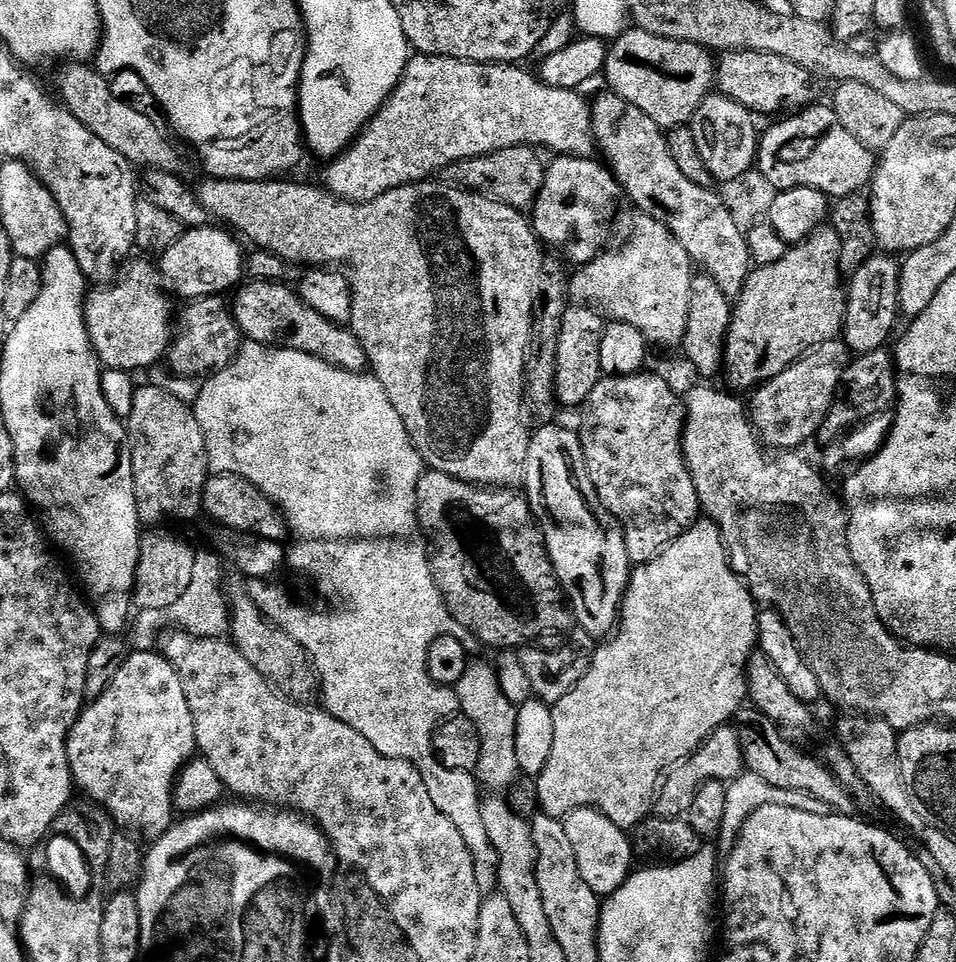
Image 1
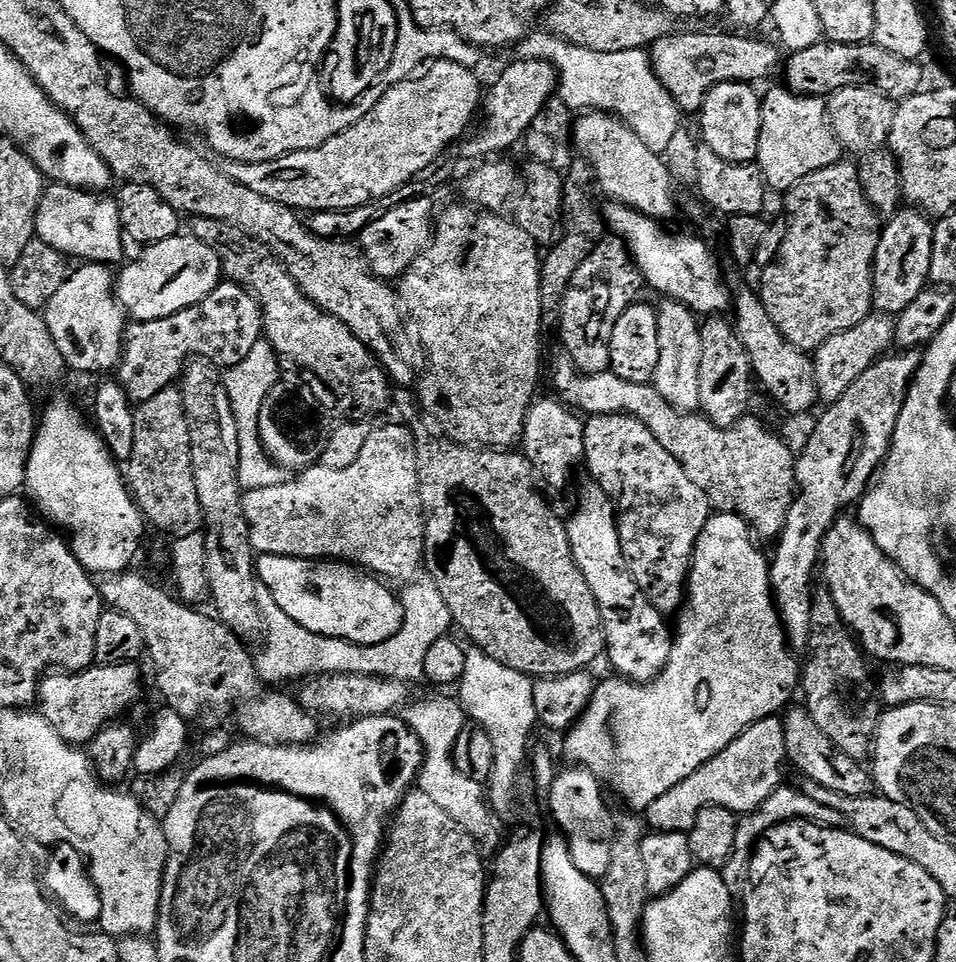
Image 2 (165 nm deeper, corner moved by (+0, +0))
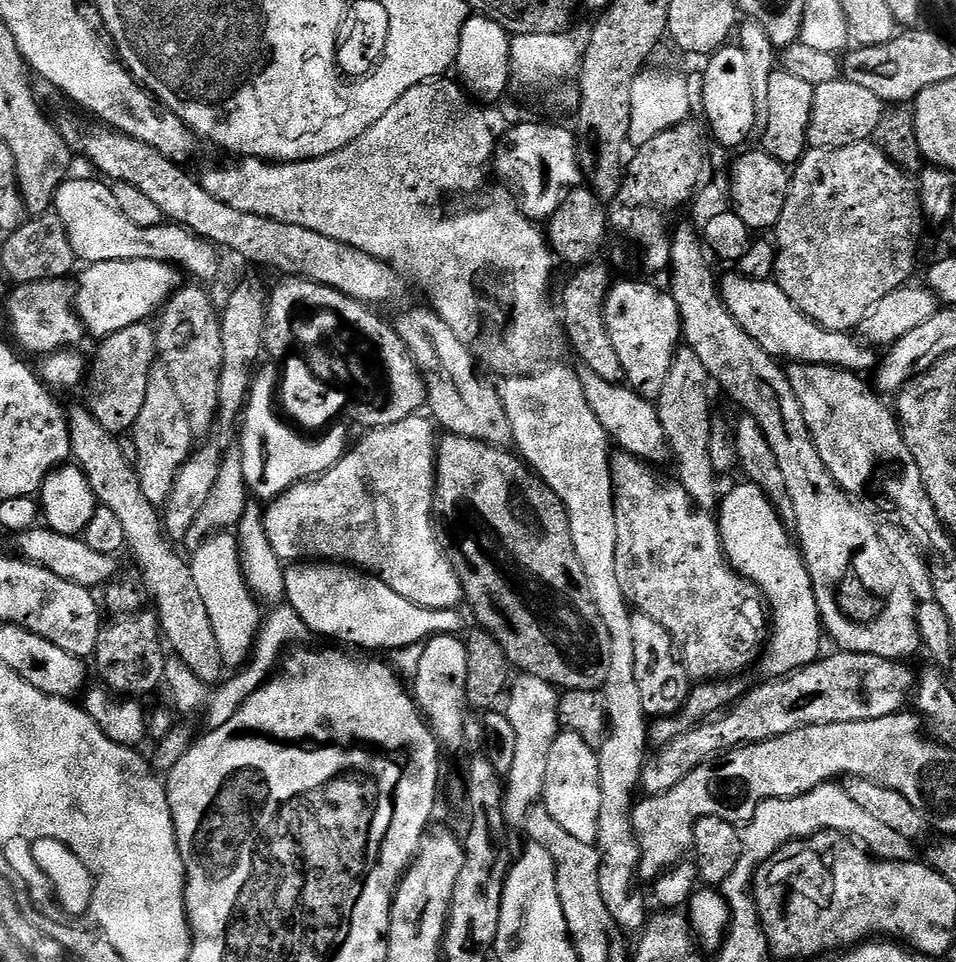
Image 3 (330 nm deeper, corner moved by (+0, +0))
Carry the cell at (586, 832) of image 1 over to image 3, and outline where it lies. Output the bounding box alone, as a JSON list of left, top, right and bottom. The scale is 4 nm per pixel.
[542,730,600,844]

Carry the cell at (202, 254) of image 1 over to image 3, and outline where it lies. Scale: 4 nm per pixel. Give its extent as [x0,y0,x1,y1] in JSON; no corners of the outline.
[74,260,181,338]

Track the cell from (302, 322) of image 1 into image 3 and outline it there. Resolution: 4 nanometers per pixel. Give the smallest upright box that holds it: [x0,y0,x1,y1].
[432,434,610,691]

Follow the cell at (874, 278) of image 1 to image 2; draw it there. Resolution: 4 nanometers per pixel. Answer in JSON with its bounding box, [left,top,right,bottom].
[872,207,934,318]

